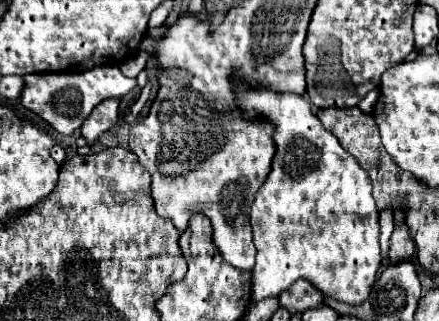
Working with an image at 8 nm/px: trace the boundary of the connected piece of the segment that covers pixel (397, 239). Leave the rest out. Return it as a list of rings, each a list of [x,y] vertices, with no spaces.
[[[406,224],[396,226],[394,234],[390,238],[390,250],[388,250],[390,264],[398,264],[402,260],[410,260],[414,256],[414,252],[416,252],[416,244],[414,244]]]

